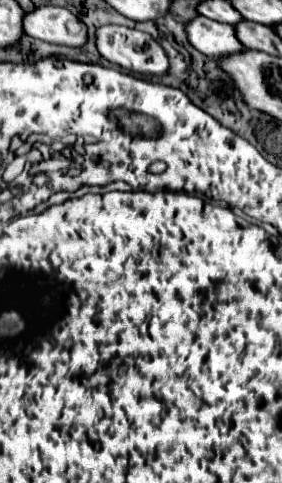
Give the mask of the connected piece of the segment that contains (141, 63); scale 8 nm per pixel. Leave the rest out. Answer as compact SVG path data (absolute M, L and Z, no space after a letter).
M102 25L96 29L96 49L110 63L130 73L164 75L168 57L164 49L148 35L122 25Z

